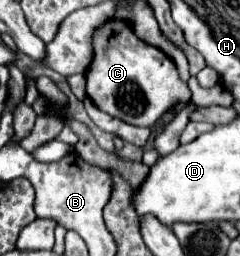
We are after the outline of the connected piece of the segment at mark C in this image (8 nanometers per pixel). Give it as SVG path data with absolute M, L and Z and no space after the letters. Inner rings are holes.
M109 19L95 31L93 61L85 71L85 79L87 95L101 111L137 127L153 127L171 107L177 103L185 105L191 99L191 91L181 81L175 61L159 47L141 41L127 21Z

